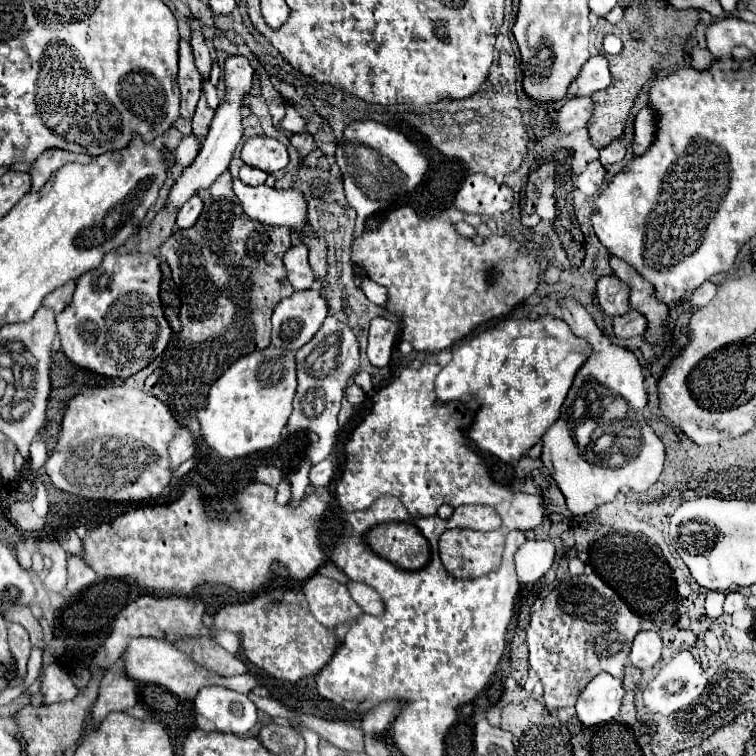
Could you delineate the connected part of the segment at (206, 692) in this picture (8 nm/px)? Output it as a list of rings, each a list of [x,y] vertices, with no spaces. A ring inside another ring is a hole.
[[[205,686],[193,700],[195,712],[211,720],[219,732],[247,734],[257,722],[255,704],[225,686]]]

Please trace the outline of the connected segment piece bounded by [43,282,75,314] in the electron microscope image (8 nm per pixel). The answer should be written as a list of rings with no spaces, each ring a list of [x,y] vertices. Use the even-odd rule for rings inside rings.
[[[73,282],[73,284],[65,284],[65,288],[53,290],[49,296],[45,296],[43,306],[45,306],[45,308],[51,308],[55,314],[63,312],[63,308],[69,306],[69,302],[71,302],[73,290],[75,290],[75,282]]]

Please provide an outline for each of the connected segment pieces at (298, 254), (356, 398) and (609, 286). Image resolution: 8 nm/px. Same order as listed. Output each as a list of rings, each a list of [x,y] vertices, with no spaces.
[[[295,242],[287,252],[285,252],[285,268],[289,274],[289,282],[293,284],[295,290],[305,290],[311,288],[311,284],[315,282],[315,274],[313,268],[309,264],[307,258],[307,248],[303,242]]]
[[[351,384],[345,394],[347,394],[347,400],[349,400],[351,404],[362,404],[367,398],[365,392],[363,392],[357,384]]]
[[[603,276],[597,282],[597,302],[609,316],[625,314],[629,302],[629,286],[617,276]]]

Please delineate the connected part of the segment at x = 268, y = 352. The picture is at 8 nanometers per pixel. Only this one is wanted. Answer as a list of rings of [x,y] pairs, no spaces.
[[[267,346],[265,350],[255,350],[243,358],[239,358],[209,390],[207,406],[199,412],[201,432],[203,440],[209,448],[217,450],[223,458],[241,458],[253,452],[259,452],[263,448],[273,446],[279,442],[281,432],[293,412],[293,398],[297,392],[297,362],[295,352],[285,348],[273,348]]]

